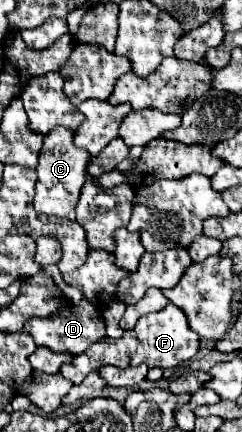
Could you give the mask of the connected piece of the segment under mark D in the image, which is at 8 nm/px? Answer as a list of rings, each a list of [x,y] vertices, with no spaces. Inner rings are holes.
[[[82,299],[80,305],[64,305],[52,317],[46,317],[46,319],[34,317],[34,319],[26,321],[24,331],[34,337],[38,347],[46,347],[54,353],[70,353],[74,357],[74,355],[80,355],[84,349],[88,349],[88,345],[100,341],[100,337],[106,335],[106,325],[104,325],[102,311],[96,305]]]

